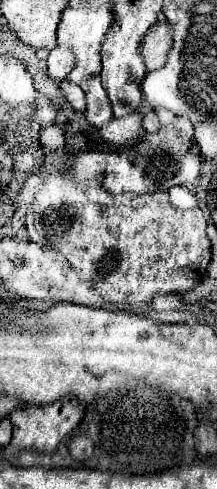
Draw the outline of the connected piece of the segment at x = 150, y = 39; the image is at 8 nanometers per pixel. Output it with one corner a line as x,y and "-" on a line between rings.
158,21
146,31
140,45
140,55
146,63
146,71
160,69
166,63
170,47
172,47
172,29
168,27
166,21

